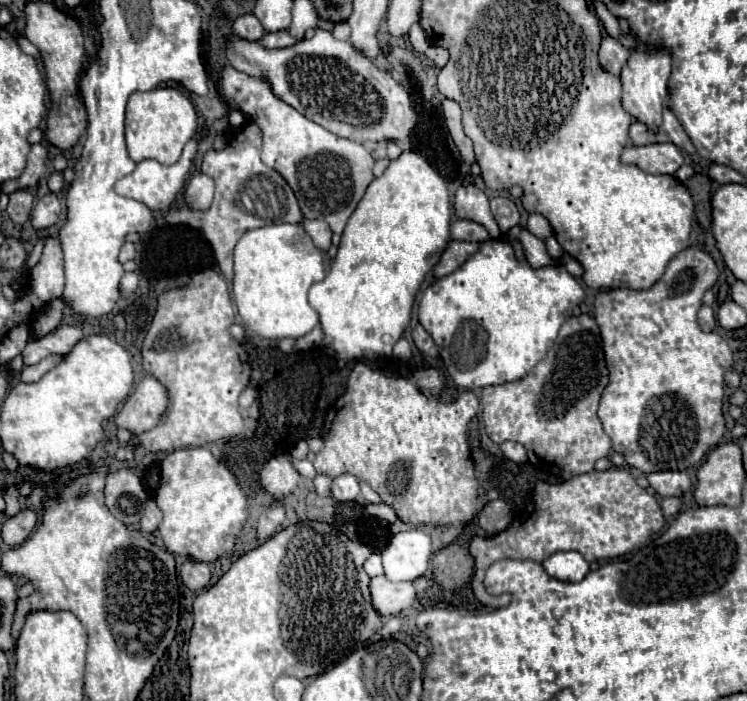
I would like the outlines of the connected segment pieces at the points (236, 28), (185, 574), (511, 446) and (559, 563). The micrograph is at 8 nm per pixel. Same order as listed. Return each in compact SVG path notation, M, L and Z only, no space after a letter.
M242 15L232 23L232 31L236 37L246 41L260 41L266 35L266 29L254 15Z
M192 559L184 561L180 575L182 575L182 583L192 591L202 591L210 583L210 567L202 561L192 561Z
M506 441L506 443L502 443L500 449L502 449L504 455L506 455L510 461L514 461L514 463L526 463L526 461L528 461L528 453L526 453L526 449L524 449L522 445L514 443L514 441Z
M576 551L554 553L542 565L544 565L544 569L546 569L546 573L550 577L560 579L560 581L572 581L572 583L582 581L590 571L584 557L580 553L576 553Z

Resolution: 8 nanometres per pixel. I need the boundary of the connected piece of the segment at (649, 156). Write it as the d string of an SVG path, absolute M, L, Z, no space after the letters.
M652 143L652 145L628 145L622 153L622 163L638 165L646 173L674 175L684 165L684 155L674 143Z

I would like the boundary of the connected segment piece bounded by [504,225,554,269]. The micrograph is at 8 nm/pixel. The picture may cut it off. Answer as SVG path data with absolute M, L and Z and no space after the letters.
M516 225L514 229L506 231L504 233L504 241L506 243L514 243L514 241L520 241L522 247L524 247L524 255L526 255L526 261L530 263L530 267L534 269L540 269L540 267L546 267L546 265L552 265L554 261L550 259L550 255L546 253L546 247L544 243L534 237L530 231L526 231L524 227Z

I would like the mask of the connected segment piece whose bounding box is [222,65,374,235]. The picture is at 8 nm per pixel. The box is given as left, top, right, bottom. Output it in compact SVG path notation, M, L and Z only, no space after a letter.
M224 67L222 73L222 91L228 99L234 99L236 105L250 115L264 133L262 161L276 169L296 193L302 215L306 219L322 219L330 225L334 233L342 233L348 217L364 197L372 175L374 159L370 151L350 139L342 139L318 123L300 115L294 107L280 101L270 85L262 79L248 77L234 67Z

